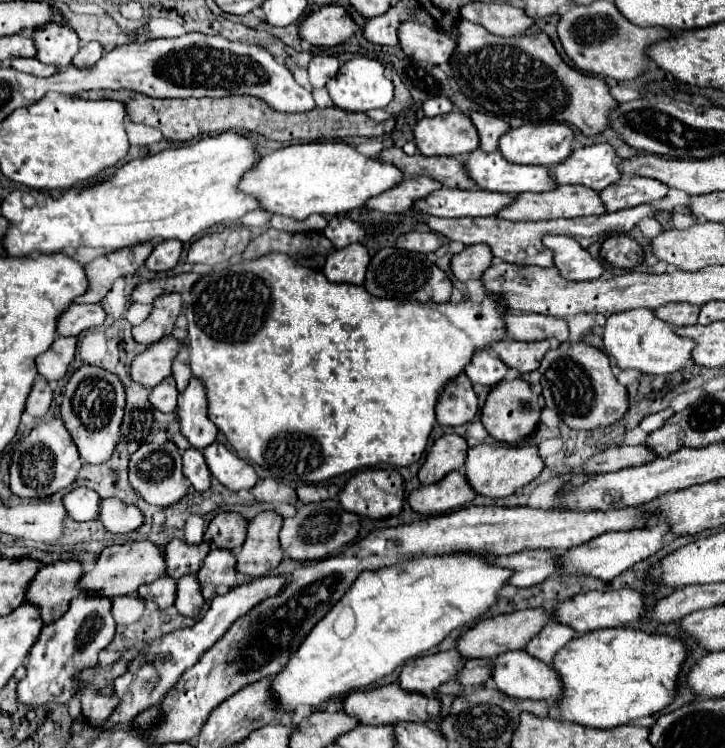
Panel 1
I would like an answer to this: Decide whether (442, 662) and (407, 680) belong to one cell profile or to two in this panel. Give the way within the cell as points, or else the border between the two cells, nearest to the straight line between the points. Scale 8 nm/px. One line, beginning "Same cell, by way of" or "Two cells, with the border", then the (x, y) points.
Same cell, by way of (415, 678)

